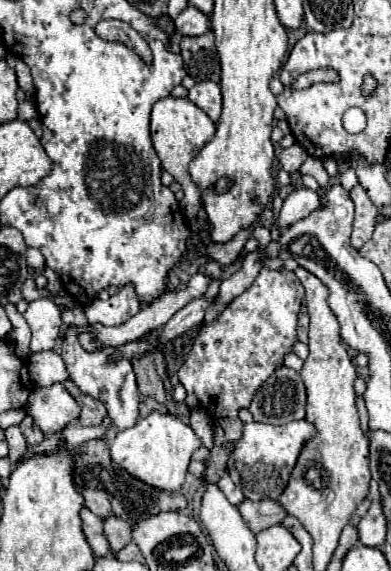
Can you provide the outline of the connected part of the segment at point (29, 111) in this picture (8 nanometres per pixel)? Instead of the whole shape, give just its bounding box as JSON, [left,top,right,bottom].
[19,99,37,121]

